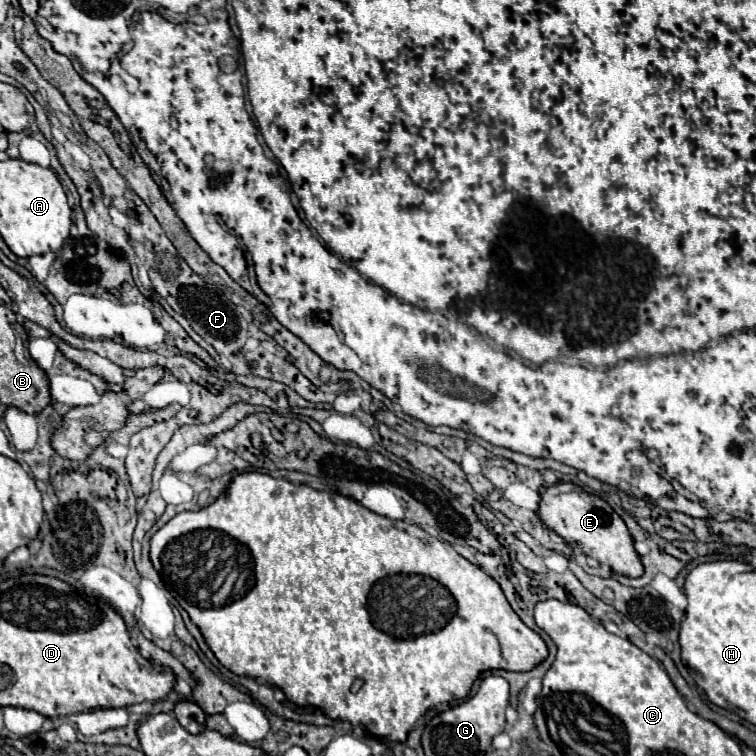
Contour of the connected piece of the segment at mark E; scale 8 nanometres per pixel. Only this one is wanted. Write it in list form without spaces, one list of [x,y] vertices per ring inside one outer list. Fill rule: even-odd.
[[[558,482],[546,486],[540,494],[538,516],[550,530],[560,534],[566,542],[578,544],[586,556],[596,558],[600,564],[610,566],[614,572],[624,574],[628,578],[638,578],[644,572],[624,520],[610,508],[606,500],[584,492],[580,486],[572,482]]]

